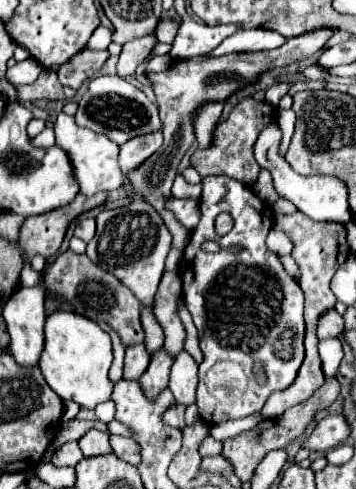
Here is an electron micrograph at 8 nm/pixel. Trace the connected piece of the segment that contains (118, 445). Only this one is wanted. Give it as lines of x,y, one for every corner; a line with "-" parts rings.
109,436
109,444
113,448
113,454
119,456
121,460
137,466
141,456
139,456
139,446
135,446
135,442
131,442
131,438
127,436

